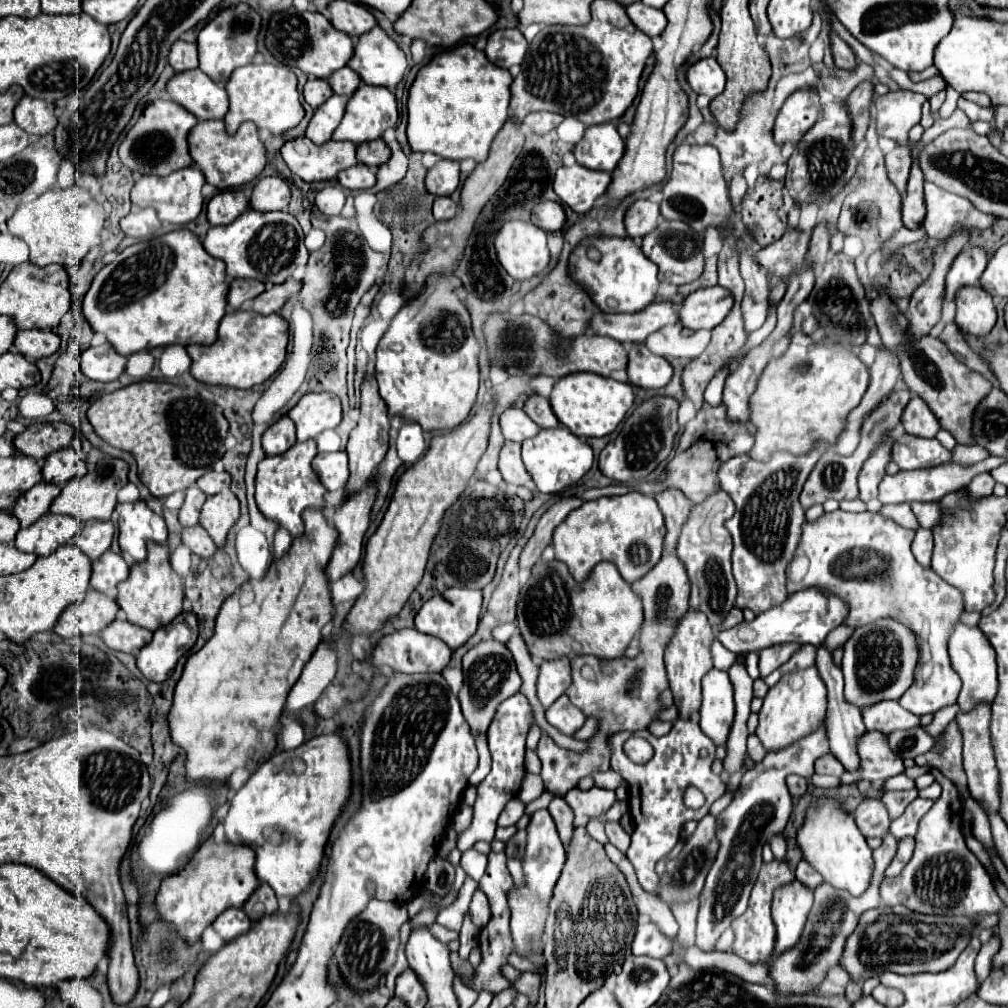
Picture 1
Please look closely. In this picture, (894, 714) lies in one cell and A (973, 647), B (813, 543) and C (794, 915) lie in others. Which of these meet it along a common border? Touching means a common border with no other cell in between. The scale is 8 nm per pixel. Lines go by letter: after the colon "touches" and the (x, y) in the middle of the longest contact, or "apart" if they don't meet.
A: apart
B: touches (908, 710)
C: apart

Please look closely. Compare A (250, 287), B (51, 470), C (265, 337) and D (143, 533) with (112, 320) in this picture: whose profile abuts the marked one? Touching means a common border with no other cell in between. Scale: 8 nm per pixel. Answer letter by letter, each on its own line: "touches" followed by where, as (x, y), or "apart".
A: touches (228, 293)
B: apart
C: touches (217, 335)
D: apart

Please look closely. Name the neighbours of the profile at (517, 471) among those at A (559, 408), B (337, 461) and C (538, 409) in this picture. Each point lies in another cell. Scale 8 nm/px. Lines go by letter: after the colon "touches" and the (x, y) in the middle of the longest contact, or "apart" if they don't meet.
A: apart
B: apart
C: apart

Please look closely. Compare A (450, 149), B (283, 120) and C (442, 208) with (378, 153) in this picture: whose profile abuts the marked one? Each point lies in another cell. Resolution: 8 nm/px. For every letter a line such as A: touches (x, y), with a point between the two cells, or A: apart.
A: apart
B: apart
C: apart

